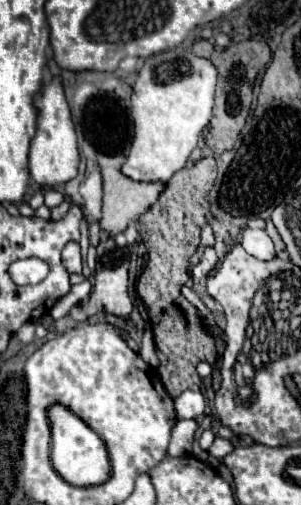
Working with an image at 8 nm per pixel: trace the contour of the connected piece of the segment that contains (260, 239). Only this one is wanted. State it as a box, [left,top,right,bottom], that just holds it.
[241,229,275,261]

